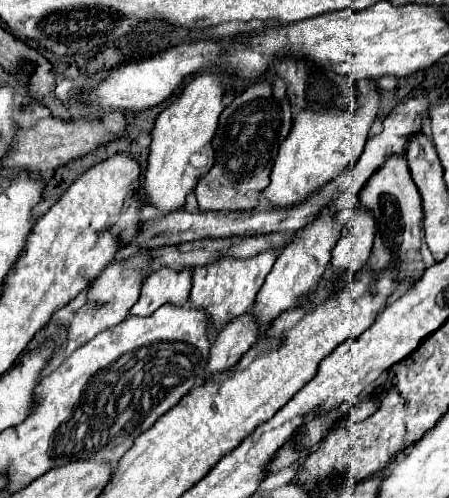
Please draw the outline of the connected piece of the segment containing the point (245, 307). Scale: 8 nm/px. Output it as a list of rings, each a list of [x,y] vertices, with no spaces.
[[[257,253],[257,257],[247,257],[247,259],[221,257],[221,261],[213,261],[213,265],[205,265],[205,269],[195,269],[189,301],[195,307],[207,309],[211,315],[211,329],[219,331],[221,325],[247,313],[253,307],[255,295],[261,289],[265,275],[271,271],[275,259],[277,259],[275,253]]]

